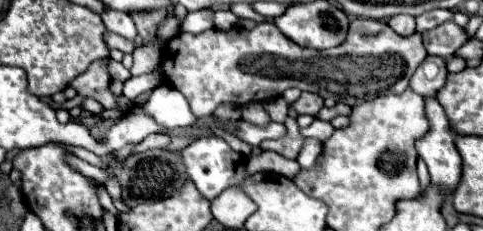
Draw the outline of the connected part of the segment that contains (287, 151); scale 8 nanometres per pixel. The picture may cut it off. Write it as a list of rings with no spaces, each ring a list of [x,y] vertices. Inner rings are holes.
[[[287,117],[285,127],[287,127],[287,133],[281,139],[263,141],[261,149],[267,149],[267,151],[271,149],[271,151],[275,151],[275,153],[279,153],[279,155],[283,155],[287,159],[295,159],[297,153],[299,153],[299,149],[301,149],[301,145],[303,145],[303,137],[299,133],[299,125],[297,125],[295,119]]]

